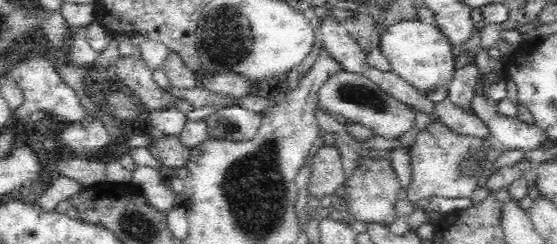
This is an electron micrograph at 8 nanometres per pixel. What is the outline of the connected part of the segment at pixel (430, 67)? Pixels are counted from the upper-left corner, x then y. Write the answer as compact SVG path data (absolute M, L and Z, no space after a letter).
M423 22L402 23L388 27L382 34L380 48L389 60L392 71L423 95L441 87L447 89L456 77L458 69L455 70L457 59L453 55L453 43L437 27Z

